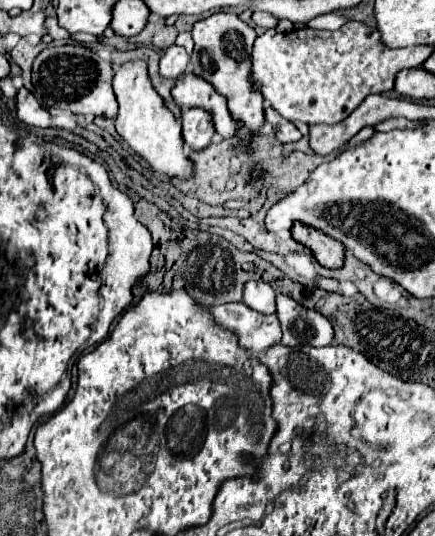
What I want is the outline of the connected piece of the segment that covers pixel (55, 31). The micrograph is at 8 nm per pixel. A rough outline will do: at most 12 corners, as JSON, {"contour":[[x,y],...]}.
{"contour":[[54,17],[46,19],[46,31],[54,43],[64,43],[70,33],[56,25]]}

